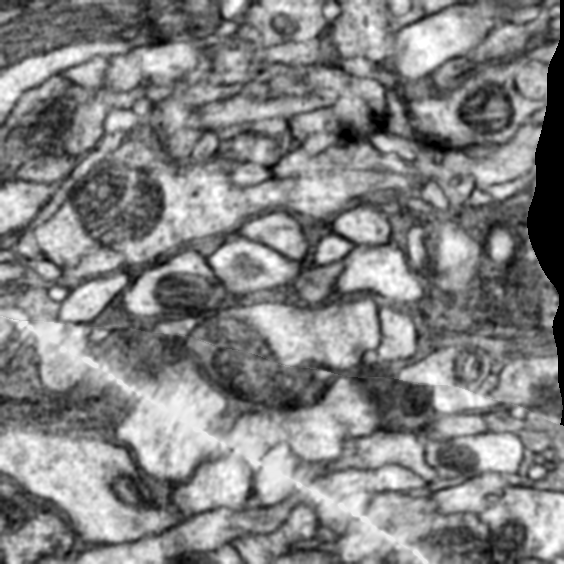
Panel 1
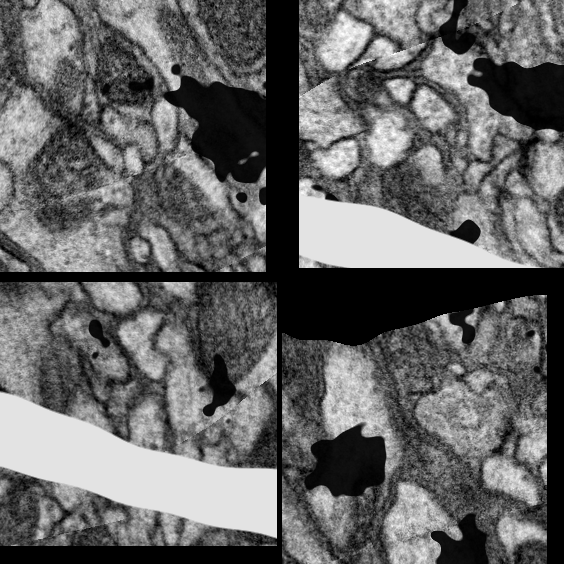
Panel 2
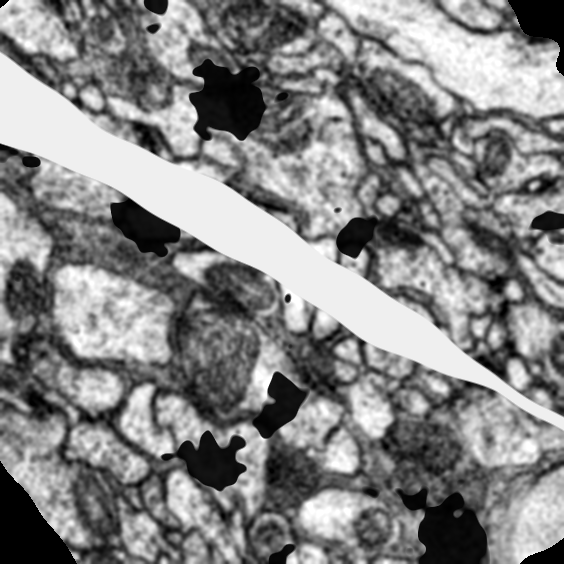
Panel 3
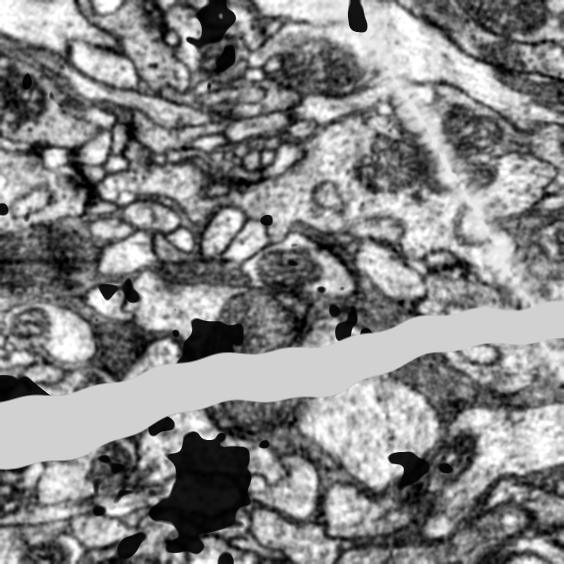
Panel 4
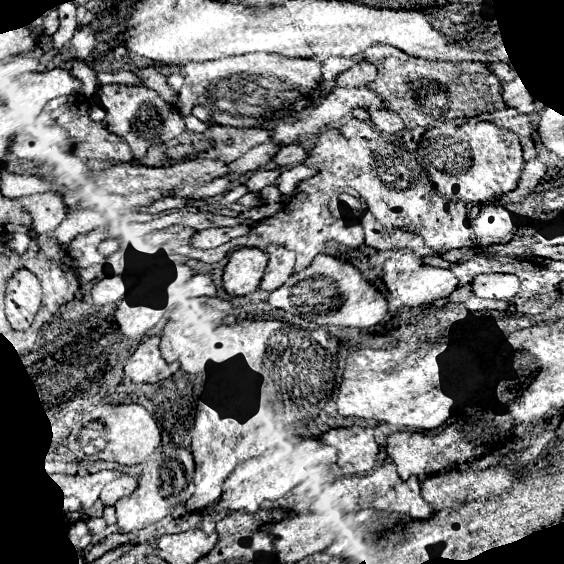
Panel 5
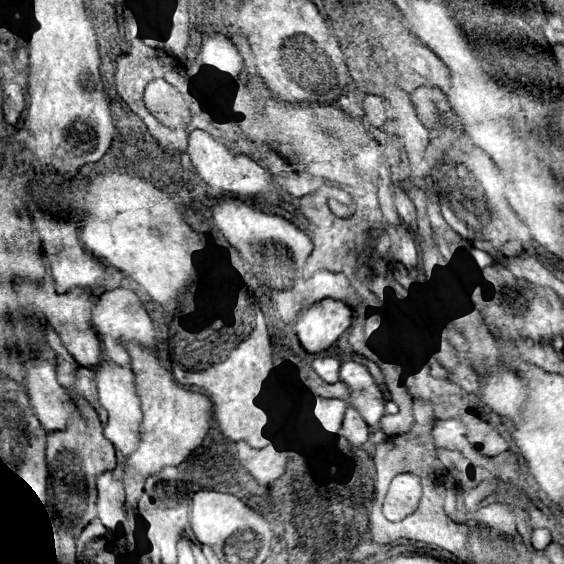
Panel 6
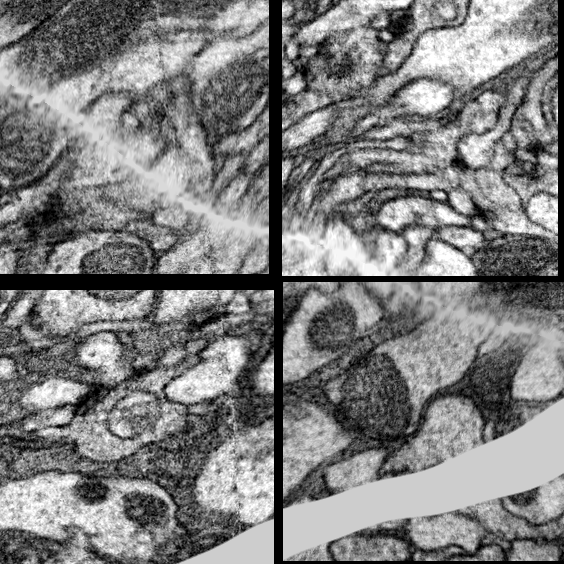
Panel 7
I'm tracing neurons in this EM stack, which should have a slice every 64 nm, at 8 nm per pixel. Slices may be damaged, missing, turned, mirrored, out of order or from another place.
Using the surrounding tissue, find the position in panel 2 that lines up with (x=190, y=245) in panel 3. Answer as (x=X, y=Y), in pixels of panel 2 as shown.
(x=523, y=515)

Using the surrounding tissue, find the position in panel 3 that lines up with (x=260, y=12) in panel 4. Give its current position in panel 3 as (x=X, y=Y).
(x=493, y=114)

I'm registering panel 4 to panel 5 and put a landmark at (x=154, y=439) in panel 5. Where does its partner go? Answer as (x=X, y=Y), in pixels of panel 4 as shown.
(x=88, y=350)

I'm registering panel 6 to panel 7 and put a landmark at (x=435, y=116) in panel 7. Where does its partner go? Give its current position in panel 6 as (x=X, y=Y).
(x=480, y=401)

